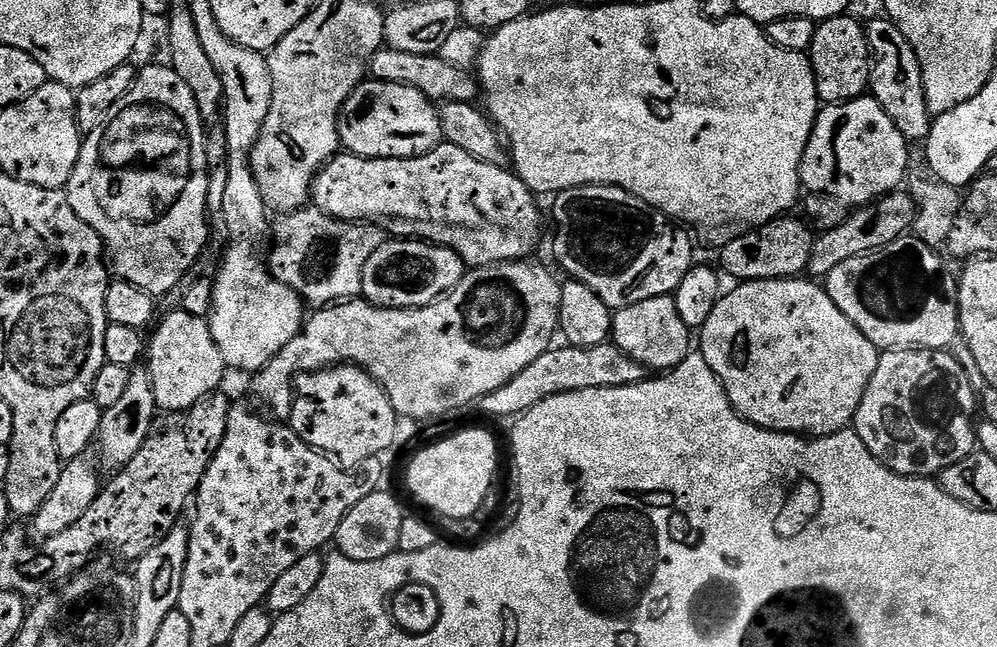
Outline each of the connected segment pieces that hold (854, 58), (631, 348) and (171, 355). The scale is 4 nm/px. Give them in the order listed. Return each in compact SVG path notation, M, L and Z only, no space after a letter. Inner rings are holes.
M852 14L835 16L817 27L810 49L810 59L816 75L816 89L824 104L845 104L869 91L872 54L868 50L865 25L859 24Z
M672 296L646 298L646 302L634 302L634 306L619 309L612 318L611 339L646 370L674 369L694 348L693 333L682 320L682 314L678 314L678 306Z
M177 310L162 320L155 325L156 333L150 336L146 367L152 379L157 409L161 413L184 412L219 389L216 387L223 382L226 367L205 317Z

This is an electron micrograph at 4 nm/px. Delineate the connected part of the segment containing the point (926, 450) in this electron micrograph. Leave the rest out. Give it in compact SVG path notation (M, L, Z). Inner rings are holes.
M925 348L885 351L878 362L878 370L874 370L874 378L870 378L870 386L866 386L866 394L862 394L854 431L866 442L870 454L899 476L932 478L977 451L978 424L972 419L978 416L978 388L972 385L967 370L952 354L948 350L935 352Z

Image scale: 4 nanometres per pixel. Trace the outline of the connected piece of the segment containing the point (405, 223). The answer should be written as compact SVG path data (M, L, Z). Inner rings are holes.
M441 142L433 152L409 160L367 160L361 156L337 154L320 169L311 199L315 207L334 219L376 224L396 238L426 240L429 244L453 248L469 269L527 260L539 246L540 235L544 232L537 197L515 171L482 162L447 142Z

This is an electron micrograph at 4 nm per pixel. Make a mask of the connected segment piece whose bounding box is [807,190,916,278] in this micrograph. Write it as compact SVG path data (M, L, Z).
M897 190L881 196L872 203L857 207L848 219L829 232L820 232L815 237L807 275L812 278L827 278L830 270L842 262L879 248L885 248L890 242L907 236L913 231L916 222L916 203L907 191Z

